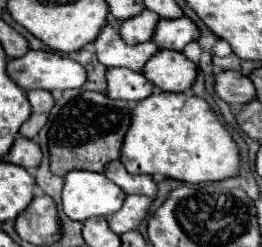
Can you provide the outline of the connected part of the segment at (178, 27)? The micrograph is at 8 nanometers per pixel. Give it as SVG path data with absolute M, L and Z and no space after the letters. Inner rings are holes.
M181 16L175 20L159 20L155 26L155 34L153 34L153 42L157 44L159 50L177 50L181 52L183 46L191 40L197 40L199 30L197 26Z

